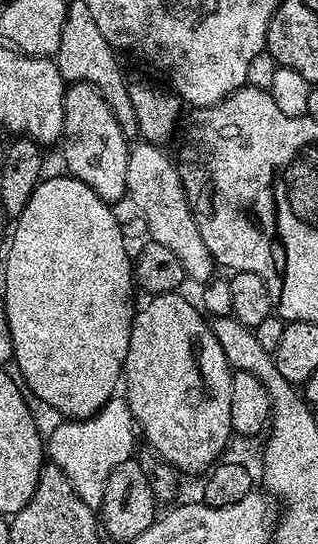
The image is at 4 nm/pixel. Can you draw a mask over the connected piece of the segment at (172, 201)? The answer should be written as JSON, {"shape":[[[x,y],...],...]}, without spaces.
{"shape":[[[139,141],[136,147],[134,144],[130,148],[125,165],[126,198],[132,199],[136,209],[143,214],[147,231],[151,234],[148,235],[150,242],[170,249],[181,260],[181,265],[185,265],[188,280],[196,279],[199,285],[203,285],[216,274],[217,264],[197,229],[176,160],[172,156],[170,159],[163,151],[166,150],[162,146],[146,141]]]}

